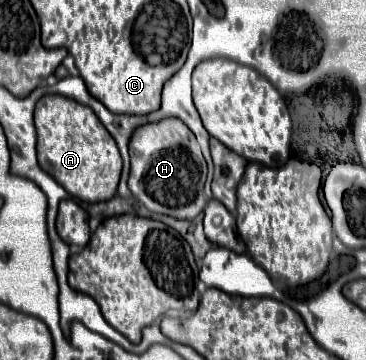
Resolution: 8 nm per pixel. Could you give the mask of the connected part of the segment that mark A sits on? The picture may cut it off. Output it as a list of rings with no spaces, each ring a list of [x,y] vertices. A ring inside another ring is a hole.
[[[45,95],[37,101],[35,107],[35,127],[39,165],[57,183],[61,183],[69,195],[87,203],[109,201],[115,197],[123,161],[115,139],[97,119],[91,107],[81,105],[69,97]]]

